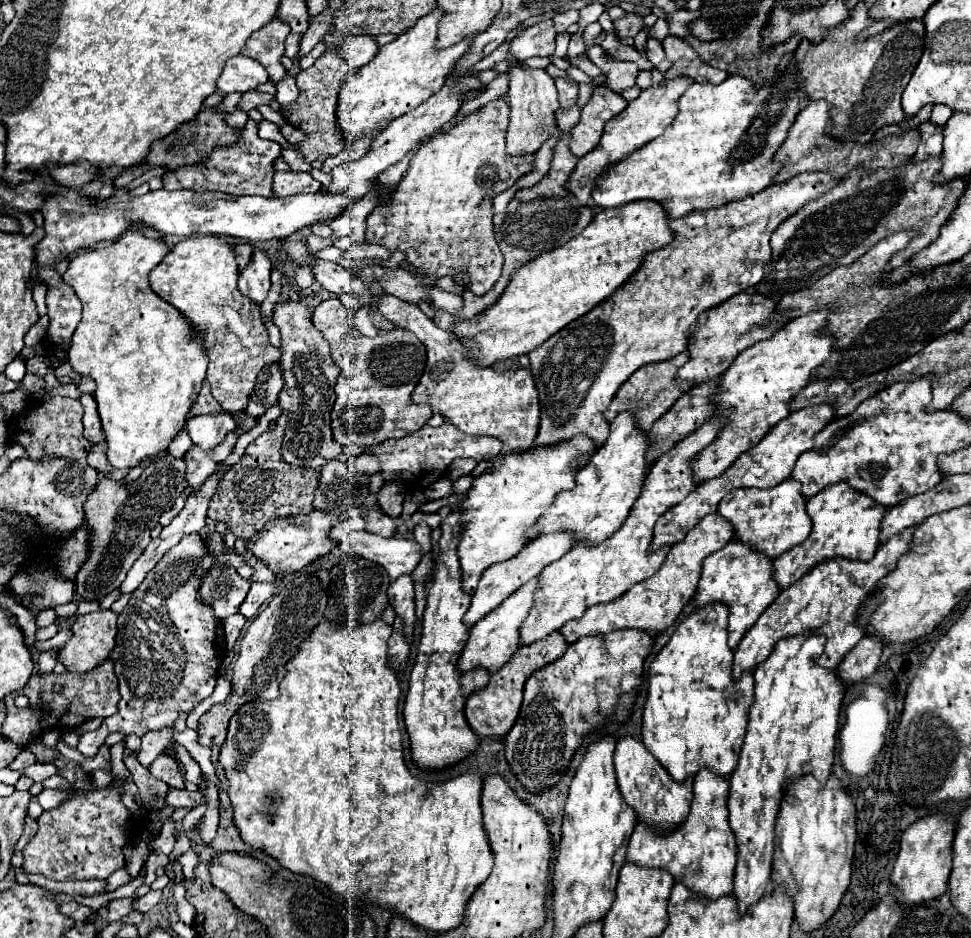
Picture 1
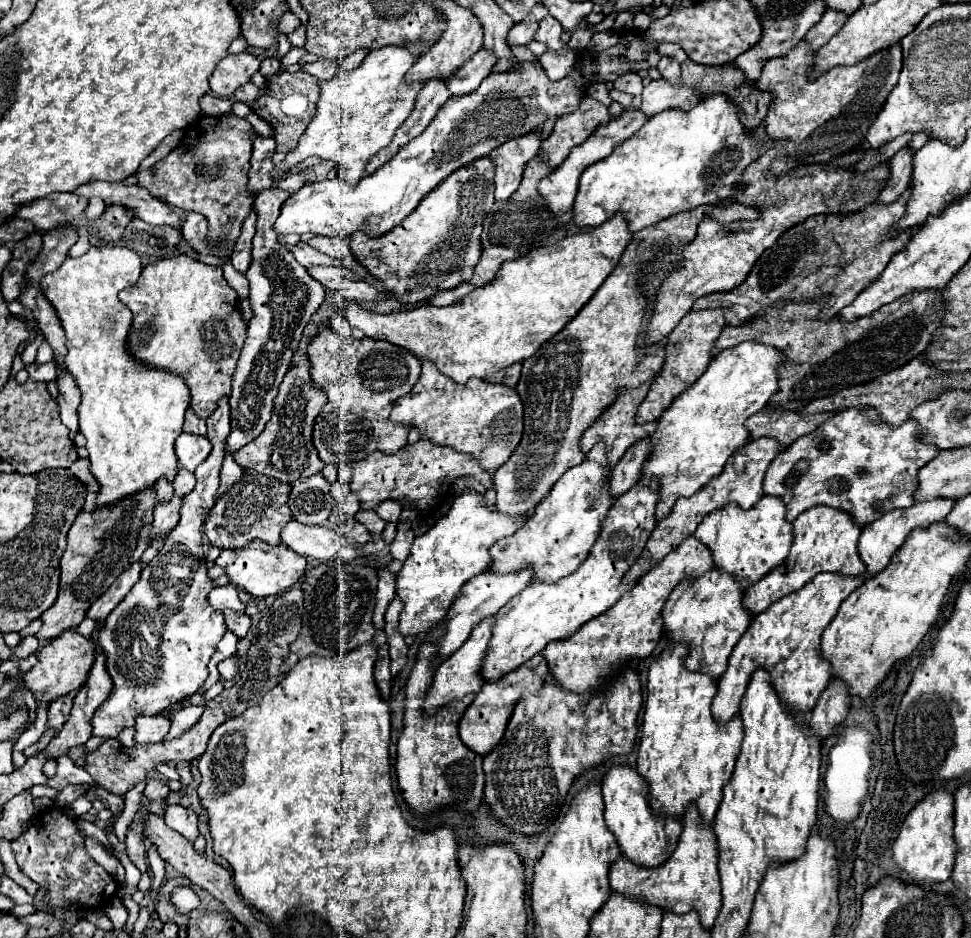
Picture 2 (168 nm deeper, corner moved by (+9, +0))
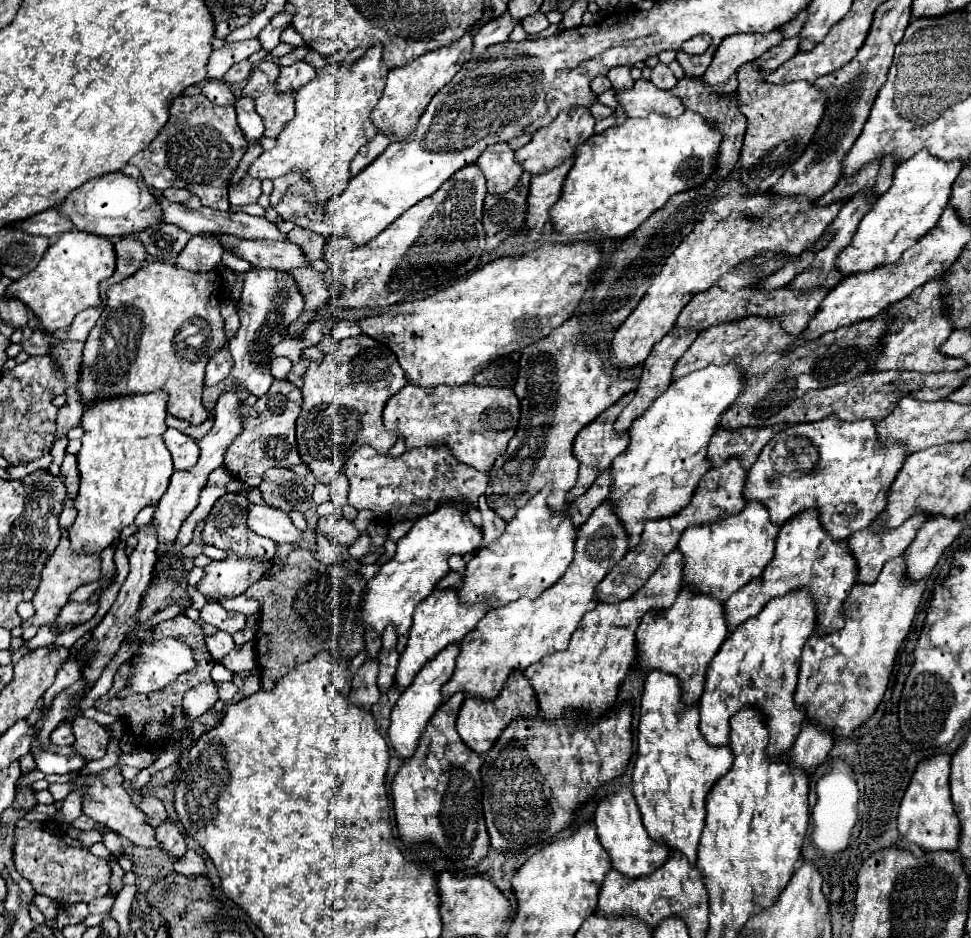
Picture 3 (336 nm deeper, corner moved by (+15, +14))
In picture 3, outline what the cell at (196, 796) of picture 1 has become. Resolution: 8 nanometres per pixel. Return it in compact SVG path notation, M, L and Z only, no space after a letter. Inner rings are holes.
M166 818L158 828L156 828L156 838L160 838L160 842L164 844L164 850L170 856L178 856L182 858L186 852L186 838L182 828L178 826L176 820Z

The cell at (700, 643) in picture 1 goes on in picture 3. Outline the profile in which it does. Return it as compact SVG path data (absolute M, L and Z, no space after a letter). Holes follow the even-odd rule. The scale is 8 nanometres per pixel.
M652 670L644 682L638 754L632 772L632 792L648 834L680 850L690 862L696 862L696 848L706 818L706 796L734 762L730 746L712 746L704 740L698 730L698 710L698 704L684 704L676 676Z

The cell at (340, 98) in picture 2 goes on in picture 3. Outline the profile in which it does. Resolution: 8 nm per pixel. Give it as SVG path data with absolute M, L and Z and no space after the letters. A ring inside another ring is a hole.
M378 42L350 66L326 64L322 70L318 70L316 78L296 92L294 120L290 120L286 124L286 128L278 134L276 146L268 152L262 152L256 158L256 162L248 168L248 174L258 180L264 180L264 178L272 180L272 178L278 178L278 176L288 174L292 170L302 170L304 176L316 184L316 202L320 206L324 206L324 202L328 198L334 198L336 194L340 194L350 182L352 158L356 156L360 146L364 146L368 140L372 140L374 134L378 132L378 128L370 120L370 112L376 106L376 102L380 100L380 94L382 94L384 82L386 82L386 66L384 66L382 54L384 54L384 46Z

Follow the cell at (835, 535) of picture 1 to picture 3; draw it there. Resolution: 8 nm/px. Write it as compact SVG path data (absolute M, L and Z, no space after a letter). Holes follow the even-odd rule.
M810 508L798 512L790 520L786 520L776 538L776 554L774 560L764 568L764 572L734 592L728 600L728 620L732 622L732 630L738 622L756 616L772 598L784 596L794 588L808 588L818 608L818 624L816 630L836 630L840 626L840 618L836 618L836 608L840 610L840 602L848 596L856 582L856 558L848 548L848 540L834 540L820 522L820 510Z

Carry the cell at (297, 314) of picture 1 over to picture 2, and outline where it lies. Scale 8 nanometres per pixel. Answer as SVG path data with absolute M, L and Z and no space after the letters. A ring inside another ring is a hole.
M298 350L292 358L290 370L286 372L280 384L280 392L274 398L272 418L266 424L264 432L234 454L234 460L240 468L280 482L294 482L298 478L306 478L322 472L324 462L318 458L318 452L312 444L312 424L318 412L322 410L322 406L326 404L326 396L322 390L318 392L318 388L314 386L308 366L310 366L308 358L304 356L302 350Z

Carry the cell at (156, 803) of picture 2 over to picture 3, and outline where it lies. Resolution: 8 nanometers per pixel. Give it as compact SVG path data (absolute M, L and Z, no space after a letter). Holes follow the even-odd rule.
M140 794L140 808L148 814L148 822L158 826L166 818L166 808L164 802L158 800L156 796L144 796Z

